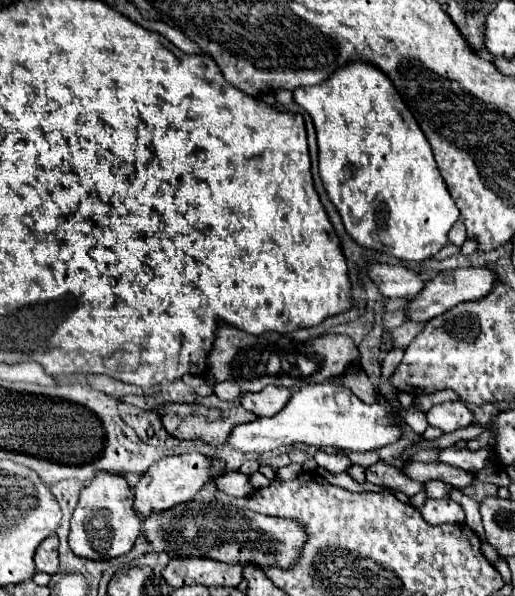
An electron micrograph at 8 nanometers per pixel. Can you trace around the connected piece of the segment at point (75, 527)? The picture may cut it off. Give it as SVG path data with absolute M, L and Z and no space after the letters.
M98 472L98 476L80 492L80 502L70 520L68 546L80 558L110 560L130 552L140 530L142 520L134 512L134 492L128 486L128 480L116 472Z

